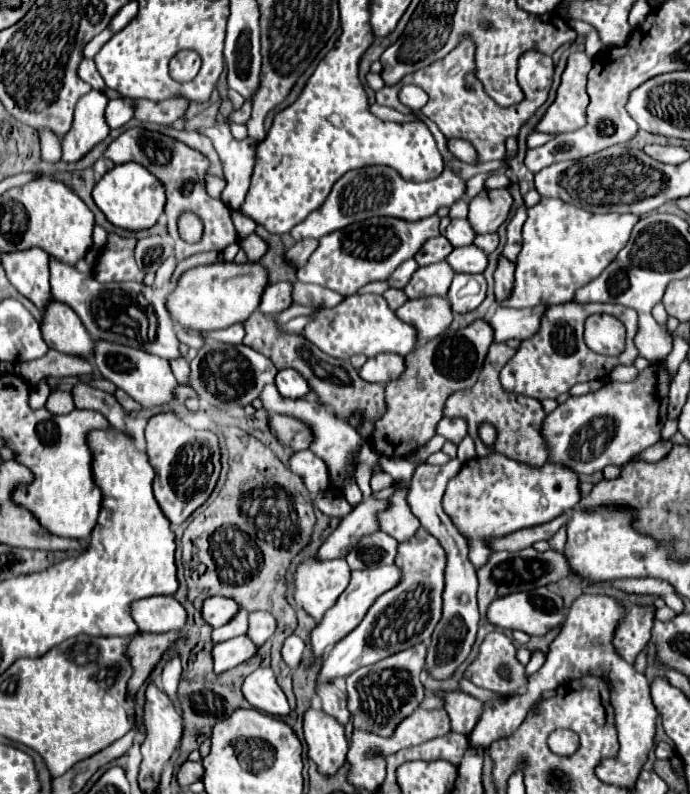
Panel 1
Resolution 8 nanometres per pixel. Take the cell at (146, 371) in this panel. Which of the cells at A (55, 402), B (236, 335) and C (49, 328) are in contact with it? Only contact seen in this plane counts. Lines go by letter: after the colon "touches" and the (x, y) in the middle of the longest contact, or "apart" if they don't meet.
A: apart
B: apart
C: touches (93, 348)

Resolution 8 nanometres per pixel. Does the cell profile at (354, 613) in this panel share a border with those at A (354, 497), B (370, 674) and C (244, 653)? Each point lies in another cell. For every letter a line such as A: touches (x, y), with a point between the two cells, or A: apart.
A: apart
B: apart
C: apart

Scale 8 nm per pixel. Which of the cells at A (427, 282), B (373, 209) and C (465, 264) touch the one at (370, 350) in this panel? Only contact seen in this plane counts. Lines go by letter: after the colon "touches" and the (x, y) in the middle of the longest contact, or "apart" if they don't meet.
A: apart
B: apart
C: apart

